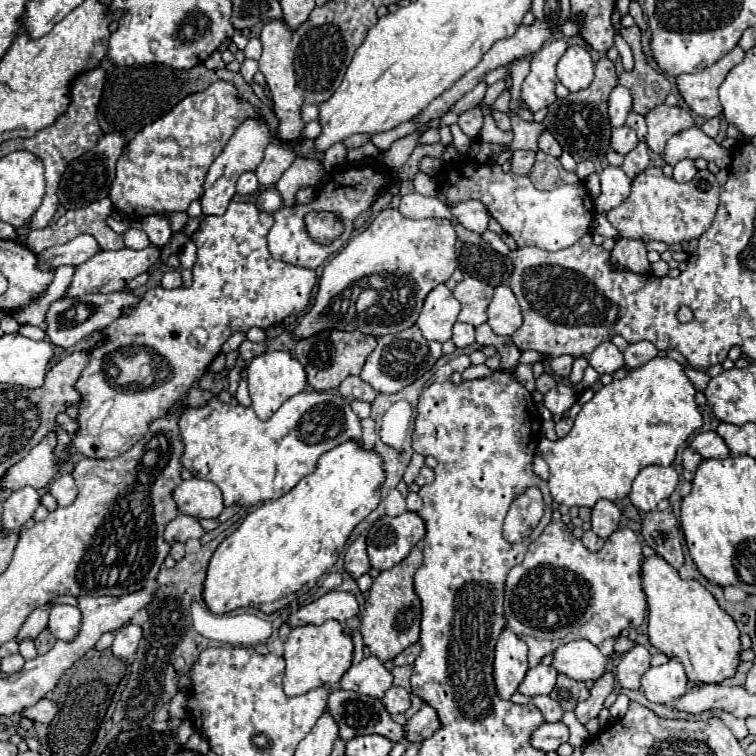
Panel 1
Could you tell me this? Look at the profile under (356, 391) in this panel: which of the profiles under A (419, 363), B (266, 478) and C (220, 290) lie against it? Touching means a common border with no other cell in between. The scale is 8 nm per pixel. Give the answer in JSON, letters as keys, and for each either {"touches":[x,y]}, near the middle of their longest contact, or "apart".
{"A":{"touches":[368,383]},"B":{"touches":[342,395]},"C":"apart"}

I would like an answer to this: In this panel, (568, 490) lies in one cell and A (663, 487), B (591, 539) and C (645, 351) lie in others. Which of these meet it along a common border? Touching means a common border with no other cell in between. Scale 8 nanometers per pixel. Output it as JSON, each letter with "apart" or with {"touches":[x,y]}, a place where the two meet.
{"A":{"touches":[641,469]},"B":"apart","C":{"touches":[643,363]}}

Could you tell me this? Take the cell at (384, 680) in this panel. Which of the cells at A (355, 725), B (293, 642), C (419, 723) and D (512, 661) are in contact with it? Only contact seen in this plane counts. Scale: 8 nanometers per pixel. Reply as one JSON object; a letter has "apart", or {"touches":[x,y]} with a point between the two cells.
{"A":{"touches":[361,693]},"B":{"touches":[344,672]},"C":"apart","D":"apart"}

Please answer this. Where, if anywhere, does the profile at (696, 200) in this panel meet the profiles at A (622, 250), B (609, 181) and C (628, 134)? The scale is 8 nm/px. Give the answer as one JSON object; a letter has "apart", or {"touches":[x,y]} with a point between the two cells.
{"A":{"touches":[634,239]},"B":{"touches":[624,200]},"C":"apart"}

